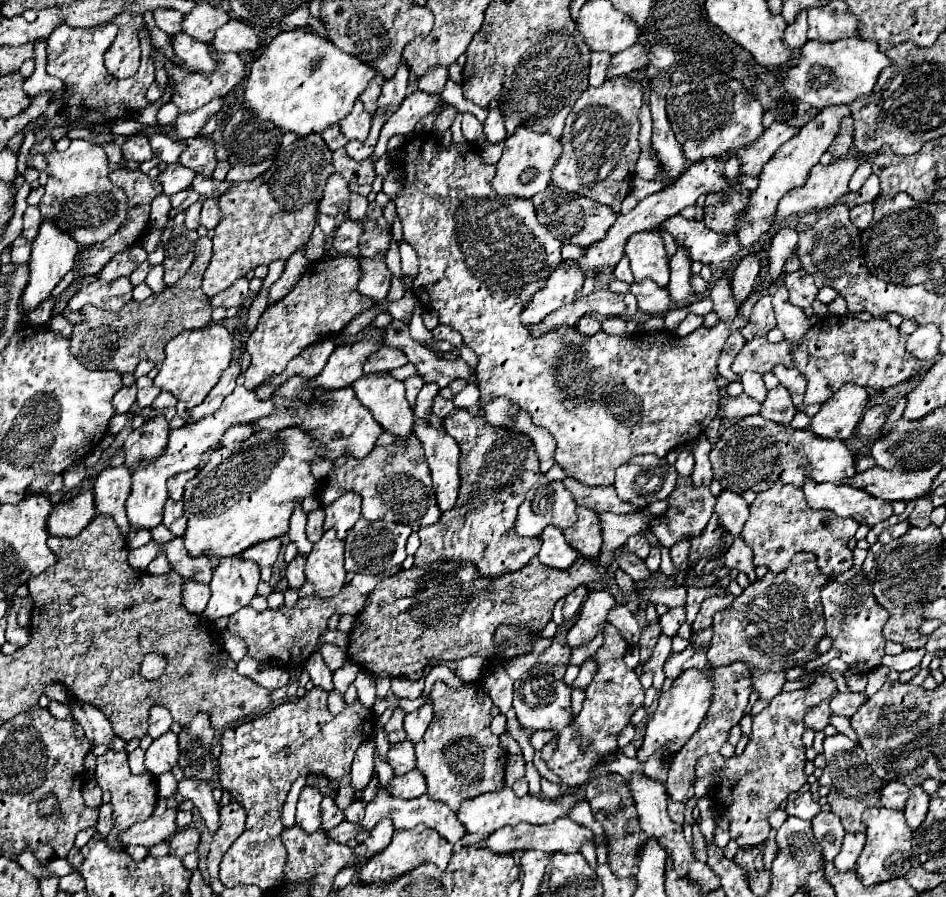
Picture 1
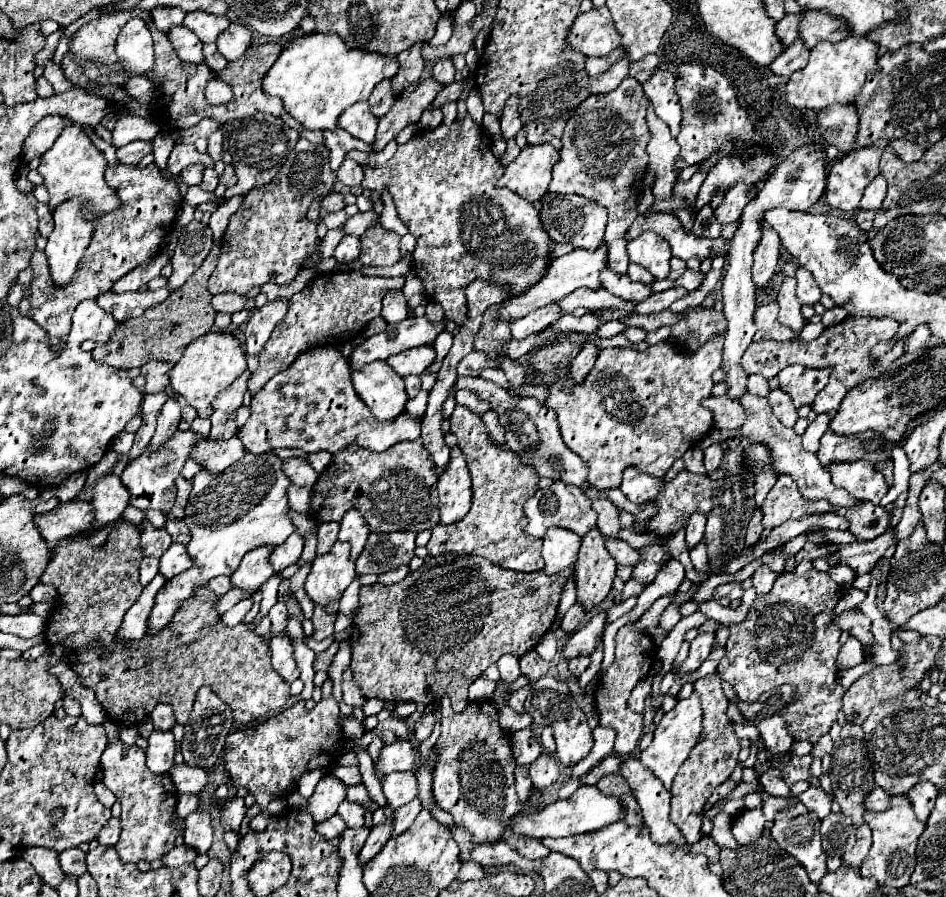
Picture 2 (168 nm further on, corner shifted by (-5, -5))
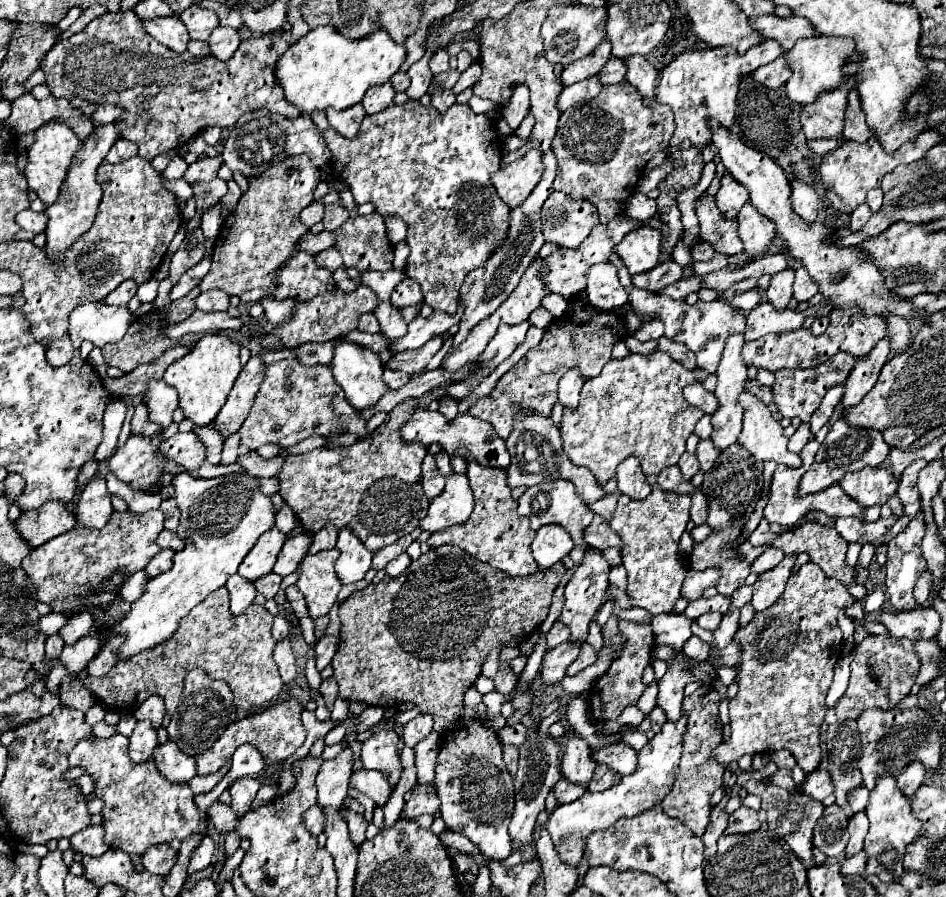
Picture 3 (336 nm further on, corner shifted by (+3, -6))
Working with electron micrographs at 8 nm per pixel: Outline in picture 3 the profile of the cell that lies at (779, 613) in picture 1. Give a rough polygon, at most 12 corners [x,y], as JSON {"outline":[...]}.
{"outline":[[806,563],[738,629],[732,735],[714,749],[822,761],[854,601]]}

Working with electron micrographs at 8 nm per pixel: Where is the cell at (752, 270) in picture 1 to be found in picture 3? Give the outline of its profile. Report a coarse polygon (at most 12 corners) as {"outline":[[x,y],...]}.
{"outline":[[754,205],[738,213],[744,253],[766,253],[776,237],[776,225]]}

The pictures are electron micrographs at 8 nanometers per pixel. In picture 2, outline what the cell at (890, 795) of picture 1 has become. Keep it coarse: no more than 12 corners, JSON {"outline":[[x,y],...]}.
{"outline":[[874,788],[866,796],[866,808],[880,812],[890,806],[890,794]]}

